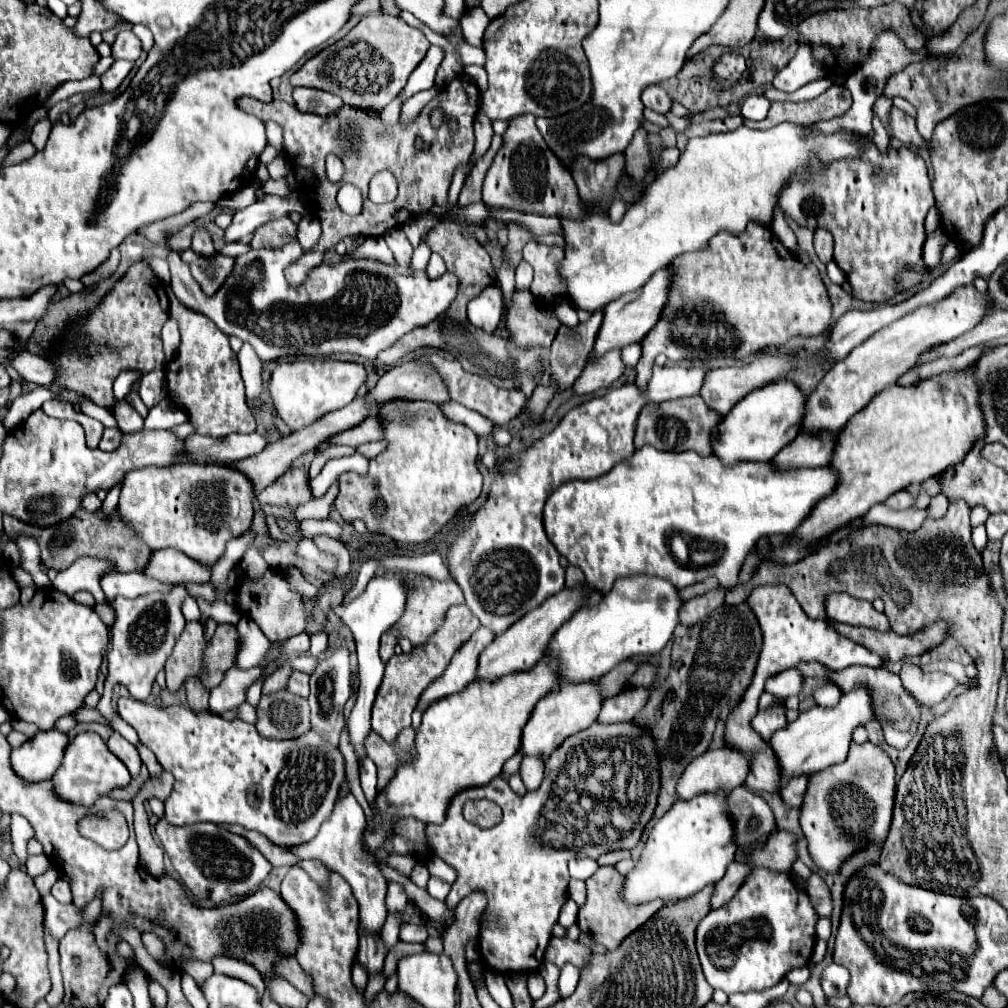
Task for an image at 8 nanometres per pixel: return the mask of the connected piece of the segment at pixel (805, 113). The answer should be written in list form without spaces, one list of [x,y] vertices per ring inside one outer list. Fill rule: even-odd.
[[[833,85],[831,89],[827,89],[825,93],[821,93],[811,101],[773,103],[769,115],[763,121],[745,121],[745,125],[753,129],[771,129],[783,121],[811,125],[847,113],[851,109],[851,103],[853,103],[851,93],[841,85]]]

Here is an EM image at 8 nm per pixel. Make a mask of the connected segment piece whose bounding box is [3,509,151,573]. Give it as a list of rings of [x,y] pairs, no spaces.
[[[77,511],[71,519],[59,523],[59,525],[53,525],[53,527],[47,527],[47,529],[37,529],[37,527],[31,527],[19,519],[13,519],[11,515],[3,515],[3,527],[5,527],[5,533],[9,535],[11,541],[15,541],[15,535],[17,533],[23,533],[27,531],[29,535],[35,535],[37,543],[39,543],[39,549],[41,549],[41,563],[47,565],[49,569],[57,569],[57,571],[63,571],[67,569],[75,559],[83,557],[83,555],[93,555],[93,557],[105,557],[105,559],[111,559],[115,561],[115,571],[143,571],[143,567],[147,565],[147,559],[151,555],[151,549],[135,535],[135,531],[131,531],[129,525],[125,525],[119,517],[119,513],[115,511],[113,517],[107,521],[103,511],[97,511],[97,513],[89,513],[89,511]]]

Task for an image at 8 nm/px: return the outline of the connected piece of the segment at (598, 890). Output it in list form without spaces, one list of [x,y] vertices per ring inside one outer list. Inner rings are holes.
[[[599,867],[595,875],[587,879],[587,903],[579,909],[579,919],[577,925],[581,933],[589,933],[597,943],[605,945],[609,951],[619,947],[619,943],[633,933],[639,925],[643,925],[653,913],[663,907],[663,901],[651,901],[643,905],[627,905],[619,901],[619,889],[623,885],[623,875],[619,875],[613,867]]]

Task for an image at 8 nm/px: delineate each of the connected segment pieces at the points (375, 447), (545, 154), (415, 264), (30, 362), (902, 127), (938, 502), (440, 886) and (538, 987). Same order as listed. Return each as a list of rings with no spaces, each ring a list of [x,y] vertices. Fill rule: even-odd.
[[[381,440],[378,442],[371,442],[367,444],[362,444],[356,448],[356,452],[360,453],[369,459],[375,458],[381,451],[387,446],[387,441]]]
[[[521,115],[509,121],[507,131],[503,133],[503,145],[499,147],[483,183],[483,203],[545,217],[583,219],[587,209],[577,193],[575,181],[571,173],[563,169],[555,153],[545,145],[535,119],[535,115]]]
[[[425,239],[421,241],[421,245],[413,251],[413,259],[411,259],[411,269],[417,269],[417,271],[425,271],[427,263],[429,263],[429,257],[431,257],[431,249],[427,247]]]
[[[23,347],[15,351],[15,359],[11,359],[11,363],[7,365],[11,365],[29,383],[37,383],[45,387],[53,385],[53,367],[43,357],[33,355]]]
[[[891,107],[889,111],[889,131],[895,139],[899,139],[905,145],[913,145],[913,147],[925,147],[929,149],[927,141],[923,141],[915,129],[915,119],[905,115],[901,109]]]
[[[945,495],[933,497],[927,507],[927,519],[941,519],[947,513],[947,505],[949,505],[949,501]]]
[[[430,877],[428,883],[427,883],[427,891],[428,893],[440,900],[444,901],[449,894],[449,891],[451,889],[451,885],[441,881],[440,879],[437,879],[435,877]]]
[[[539,973],[531,975],[531,977],[529,977],[529,995],[531,995],[533,999],[541,999],[543,993],[545,993],[545,981],[543,981],[543,977],[541,977]]]

